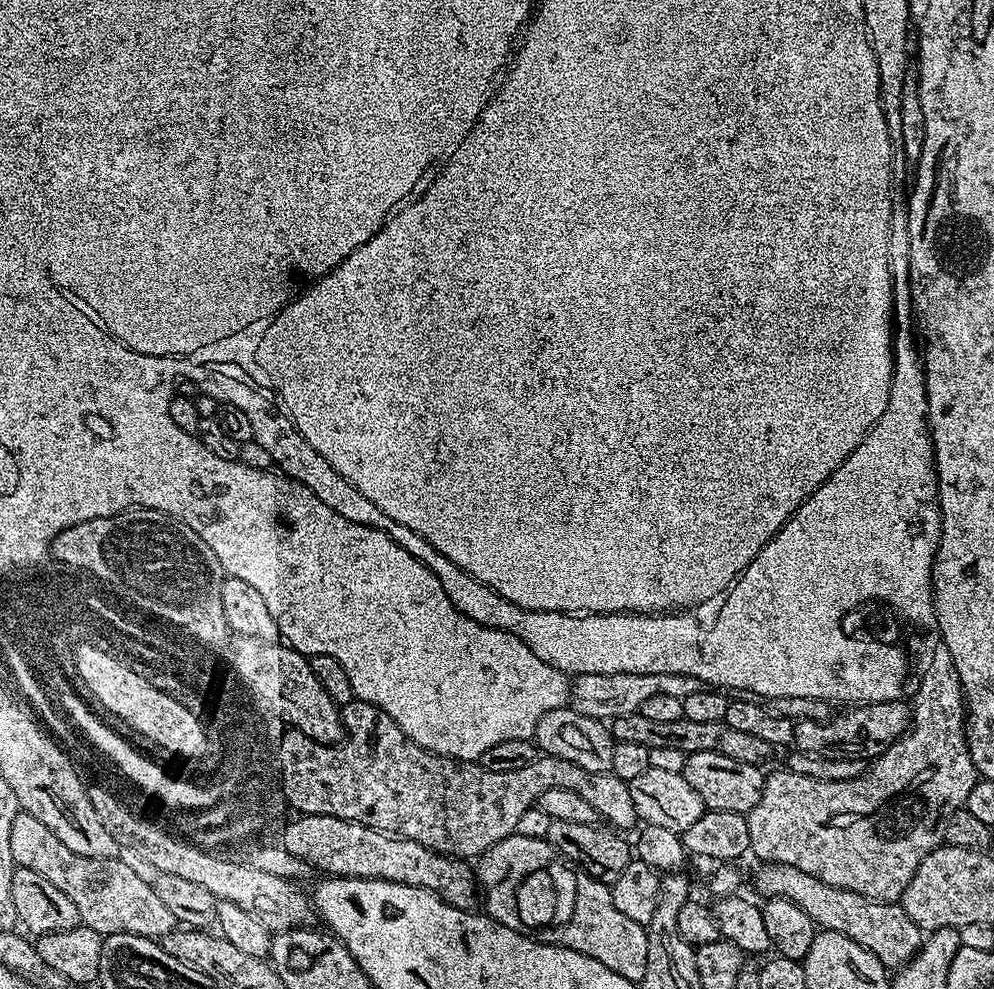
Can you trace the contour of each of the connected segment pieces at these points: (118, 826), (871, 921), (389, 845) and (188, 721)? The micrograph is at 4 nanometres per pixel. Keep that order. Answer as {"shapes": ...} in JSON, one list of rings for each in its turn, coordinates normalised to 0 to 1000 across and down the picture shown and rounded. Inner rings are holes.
{"shapes":[[[[93,793],[89,798],[89,806],[95,815],[95,819],[99,823],[99,827],[103,831],[103,835],[107,835],[111,847],[115,847],[118,858],[130,861],[130,867],[138,866],[145,874],[150,874],[157,884],[176,884],[179,888],[196,892],[198,896],[211,900],[211,904],[215,904],[217,911],[226,910],[227,912],[235,912],[239,916],[243,916],[243,920],[247,920],[252,924],[256,924],[271,940],[285,940],[288,938],[305,938],[311,933],[310,929],[316,926],[316,914],[310,906],[305,902],[303,895],[297,890],[289,890],[275,884],[268,884],[265,880],[258,880],[248,872],[241,874],[237,870],[228,870],[225,866],[216,866],[216,860],[210,859],[208,856],[200,853],[194,853],[192,848],[179,847],[176,840],[164,837],[161,833],[156,833],[153,829],[144,829],[137,821],[132,821],[115,802],[109,797],[104,797],[101,793]]],[[[769,872],[764,877],[761,882],[761,898],[766,902],[766,907],[782,906],[799,912],[811,920],[811,924],[815,924],[817,931],[826,939],[851,944],[851,948],[875,961],[875,965],[879,965],[879,969],[883,969],[883,973],[887,973],[890,979],[904,980],[926,959],[928,939],[909,923],[904,913],[876,910],[867,904],[859,904],[859,900],[840,898],[815,884],[807,884],[807,880],[799,880],[799,876]]],[[[301,824],[293,828],[283,839],[282,853],[292,863],[309,871],[322,884],[334,888],[357,888],[360,890],[391,890],[408,896],[421,896],[425,900],[433,900],[439,906],[444,906],[451,914],[459,918],[474,919],[481,910],[481,891],[474,877],[470,878],[466,869],[458,866],[446,866],[444,861],[433,859],[406,845],[395,845],[382,841],[379,837],[364,835],[360,831],[352,831],[334,824]]],[[[89,649],[81,650],[74,659],[76,667],[76,679],[80,683],[82,691],[89,695],[88,703],[99,706],[107,714],[107,718],[119,722],[123,730],[135,734],[139,742],[146,749],[158,752],[165,760],[178,760],[185,766],[193,766],[199,760],[199,742],[197,746],[197,735],[202,735],[203,728],[197,720],[192,720],[182,710],[171,706],[157,697],[149,684],[144,678],[136,679],[125,667],[112,663],[105,655],[96,655]]]]}

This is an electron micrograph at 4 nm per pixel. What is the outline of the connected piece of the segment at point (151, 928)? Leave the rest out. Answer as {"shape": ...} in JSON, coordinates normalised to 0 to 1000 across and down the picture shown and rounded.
{"shape":[[[23,819],[16,822],[10,837],[10,863],[13,875],[26,880],[38,880],[42,888],[47,888],[53,896],[58,896],[74,916],[78,916],[81,935],[101,943],[102,946],[130,942],[150,948],[166,946],[178,937],[179,931],[166,914],[155,904],[152,893],[144,890],[131,875],[128,869],[82,868],[82,863],[74,863],[50,839],[38,831],[30,822]]]}

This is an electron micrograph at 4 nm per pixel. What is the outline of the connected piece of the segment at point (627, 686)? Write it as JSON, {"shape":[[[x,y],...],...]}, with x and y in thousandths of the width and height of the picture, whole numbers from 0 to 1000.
{"shape":[[[586,681],[574,689],[573,715],[581,722],[615,730],[621,724],[643,720],[646,710],[657,702],[674,702],[677,706],[688,708],[705,694],[697,684],[686,681]]]}

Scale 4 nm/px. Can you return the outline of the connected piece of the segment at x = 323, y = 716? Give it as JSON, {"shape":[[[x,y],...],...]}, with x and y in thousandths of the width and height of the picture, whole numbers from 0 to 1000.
{"shape":[[[248,645],[238,646],[233,659],[233,670],[245,696],[279,729],[285,730],[291,737],[316,746],[322,752],[338,754],[345,749],[348,741],[343,713],[336,711],[332,702],[328,702],[324,690],[320,690],[311,664],[282,649]]]}

